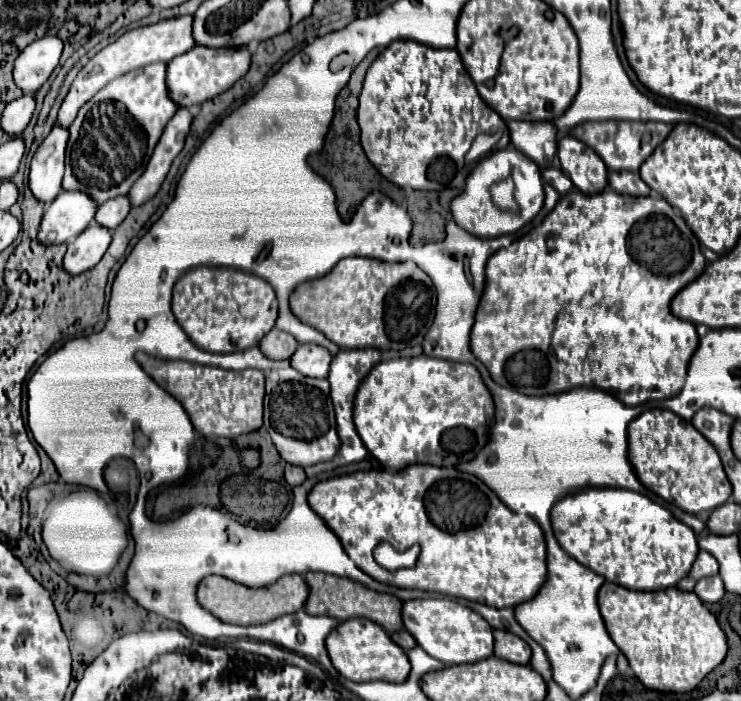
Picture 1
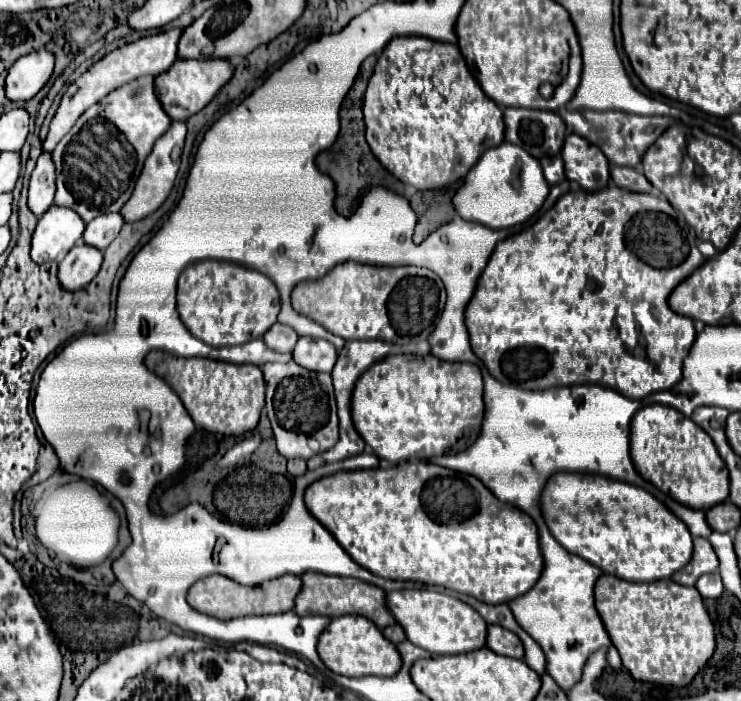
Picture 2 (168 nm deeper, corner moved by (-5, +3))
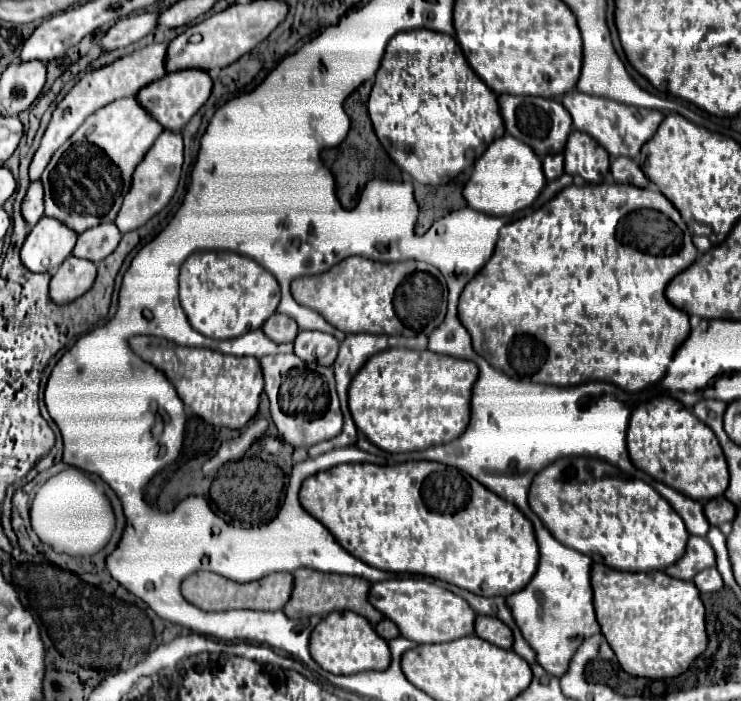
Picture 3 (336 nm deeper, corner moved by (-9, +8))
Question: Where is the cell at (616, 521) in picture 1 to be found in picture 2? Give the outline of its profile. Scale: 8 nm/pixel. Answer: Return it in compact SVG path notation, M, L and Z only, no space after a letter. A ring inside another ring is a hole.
M555 472L549 476L549 484L545 484L539 504L545 524L549 524L553 538L565 550L621 580L653 582L671 578L693 554L693 538L687 526L653 494L633 484L597 474ZM601 522L603 546L591 546L599 534Z

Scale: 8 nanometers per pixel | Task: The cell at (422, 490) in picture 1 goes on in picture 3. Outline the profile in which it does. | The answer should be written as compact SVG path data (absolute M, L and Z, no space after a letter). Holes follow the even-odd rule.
M409 461L393 467L373 463L335 465L305 479L299 501L333 533L343 549L381 571L431 575L483 597L517 593L537 571L539 547L533 523L511 501L497 497L465 471L437 461Z

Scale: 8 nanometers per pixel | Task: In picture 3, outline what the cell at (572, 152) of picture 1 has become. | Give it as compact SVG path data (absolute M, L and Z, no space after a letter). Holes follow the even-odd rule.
M583 131L569 135L563 157L565 173L581 175L587 183L603 183L609 173L609 153Z

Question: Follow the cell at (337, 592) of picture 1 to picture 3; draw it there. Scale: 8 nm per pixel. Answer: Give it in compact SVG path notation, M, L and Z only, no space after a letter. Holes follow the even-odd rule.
M297 569L293 573L295 577L295 587L291 593L289 603L283 607L283 613L287 617L301 617L301 615L329 615L333 611L355 611L369 619L369 623L375 627L381 619L383 613L377 611L369 603L369 587L371 583L363 577L353 577L353 575L337 575L337 573L321 573L315 569Z

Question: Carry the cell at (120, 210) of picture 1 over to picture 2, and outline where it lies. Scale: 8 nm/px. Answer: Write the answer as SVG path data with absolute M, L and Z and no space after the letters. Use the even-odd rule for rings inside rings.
M101 214L101 216L97 216L97 220L91 220L87 224L81 242L89 244L97 250L105 250L117 238L123 224L125 222L123 222L121 214Z

